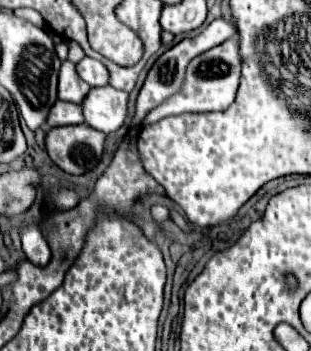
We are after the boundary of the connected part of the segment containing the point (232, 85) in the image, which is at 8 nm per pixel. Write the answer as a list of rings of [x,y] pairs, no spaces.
[[[238,35],[226,39],[222,45],[208,49],[206,53],[194,57],[186,69],[186,81],[174,97],[166,99],[162,105],[152,109],[144,119],[142,125],[150,125],[162,117],[168,115],[180,115],[180,113],[206,113],[206,111],[224,111],[232,105],[236,99],[236,91],[240,85],[240,73],[242,73],[242,57],[238,53]]]

